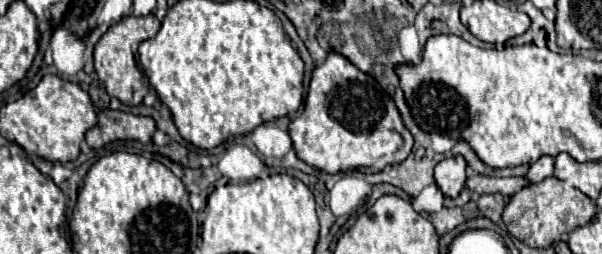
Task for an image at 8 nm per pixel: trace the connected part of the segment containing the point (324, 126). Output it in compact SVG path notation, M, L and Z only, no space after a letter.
M329 52L309 82L304 110L288 126L297 158L325 172L381 172L387 164L403 162L413 148L413 136L407 132L393 98L367 72L361 72L345 56Z

